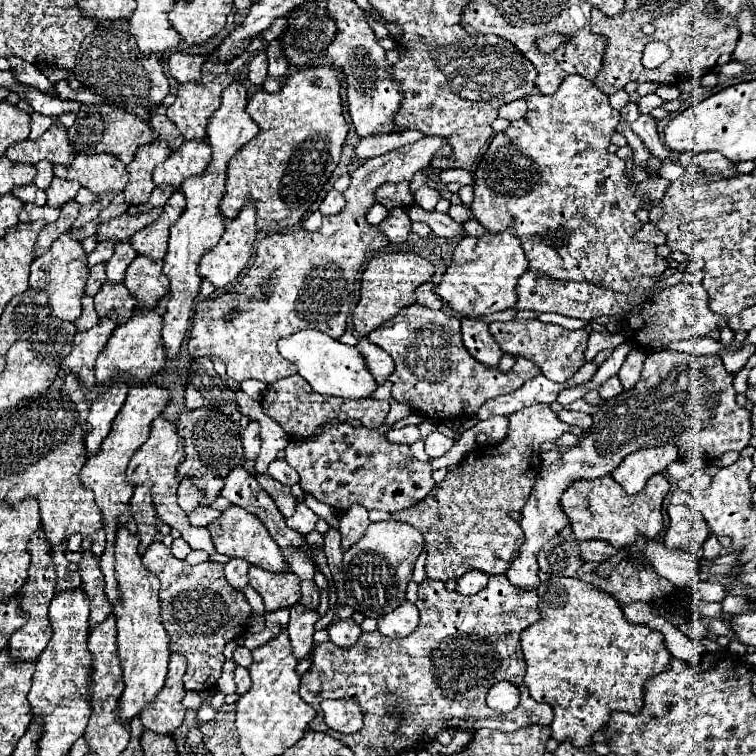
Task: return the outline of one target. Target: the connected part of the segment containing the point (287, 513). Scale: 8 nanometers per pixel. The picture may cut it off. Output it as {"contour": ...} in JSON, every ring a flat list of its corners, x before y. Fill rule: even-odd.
{"contour":[[257,475,259,485,273,497,275,505,279,507,279,511,283,513,285,519,289,519,295,513,295,497,291,495,291,487,285,487,283,483,271,479,271,475]]}

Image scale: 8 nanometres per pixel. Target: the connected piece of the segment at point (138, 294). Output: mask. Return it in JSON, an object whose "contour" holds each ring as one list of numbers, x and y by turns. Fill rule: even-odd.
{"contour":[[139,255,127,269,125,287,135,295,137,305,153,307,163,295,169,293,169,281,163,275,163,261,155,263,155,259,147,259]]}

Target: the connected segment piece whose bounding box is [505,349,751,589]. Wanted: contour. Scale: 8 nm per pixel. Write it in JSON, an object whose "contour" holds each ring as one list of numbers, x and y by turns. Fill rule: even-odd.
{"contour":[[659,351,647,357,643,375,633,389,619,393,605,401,593,417,593,427,587,437,549,467,541,467,535,487,523,507,521,529,525,541,517,559,505,573,507,579,519,587,535,589,539,585,539,565,535,553,555,537,567,523,567,515,559,511,559,497,565,487,575,479,597,479,611,473,627,455,665,443,679,447,679,455,701,455,715,459,725,451,741,451,751,439,749,411,735,401,733,377,725,371,723,361,717,355,687,355,679,351],[717,433,717,445,703,445,703,437]]}

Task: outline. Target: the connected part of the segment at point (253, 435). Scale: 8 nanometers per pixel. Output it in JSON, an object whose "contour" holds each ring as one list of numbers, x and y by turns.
{"contour":[[255,419,249,421,247,429,245,429,245,437,243,437,243,447,245,447,245,455,247,459,255,459,259,455,261,449,261,437,259,437,259,423]]}

